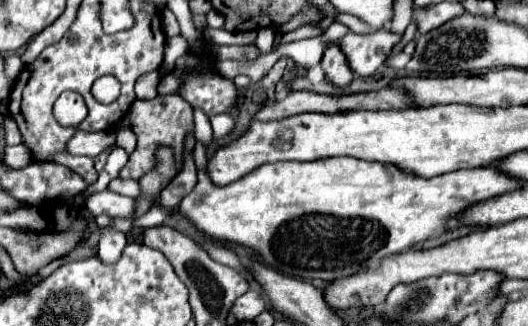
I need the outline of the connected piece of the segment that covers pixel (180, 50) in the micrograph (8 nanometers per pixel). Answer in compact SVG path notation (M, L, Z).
M181 35L167 39L162 67L167 69L168 72L173 71L177 59L188 51L189 45Z

